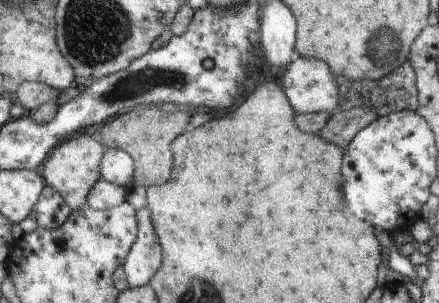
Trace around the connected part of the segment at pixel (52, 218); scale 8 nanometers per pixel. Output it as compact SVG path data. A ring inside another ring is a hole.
M45 186L35 204L35 212L38 226L53 230L65 223L72 210L63 202L61 194L55 188Z

